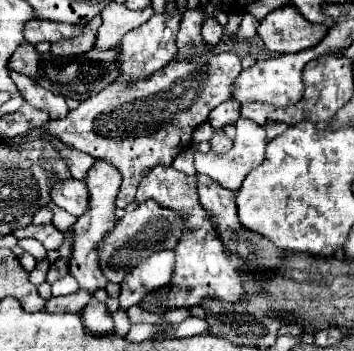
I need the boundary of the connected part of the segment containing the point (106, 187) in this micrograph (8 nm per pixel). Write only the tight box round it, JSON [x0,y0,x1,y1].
[70,159,122,291]

